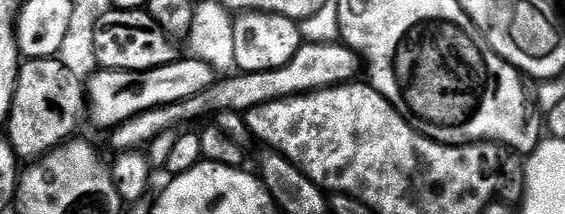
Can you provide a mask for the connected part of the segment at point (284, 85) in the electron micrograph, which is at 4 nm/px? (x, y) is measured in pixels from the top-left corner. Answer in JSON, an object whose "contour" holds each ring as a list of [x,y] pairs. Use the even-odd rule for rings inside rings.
{"contour":[[[305,43],[302,44],[301,50],[283,67],[275,67],[271,71],[255,71],[254,73],[237,71],[232,75],[222,76],[220,79],[214,80],[211,87],[207,87],[202,93],[195,95],[191,99],[176,101],[174,105],[160,105],[157,109],[140,113],[138,117],[132,117],[130,121],[123,122],[122,125],[118,125],[111,133],[114,150],[134,150],[136,147],[141,147],[151,142],[161,133],[177,127],[173,125],[179,124],[180,121],[197,121],[200,117],[207,116],[208,113],[216,115],[223,111],[235,111],[244,115],[249,110],[259,107],[263,103],[271,103],[284,97],[298,97],[300,93],[313,93],[316,89],[330,89],[336,85],[348,85],[358,80],[357,72],[362,72],[362,69],[363,62],[361,58],[357,56],[356,51],[344,43]]]}

